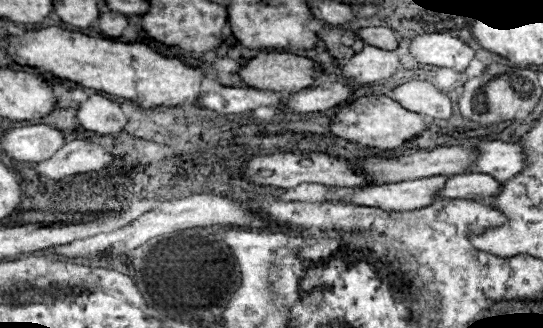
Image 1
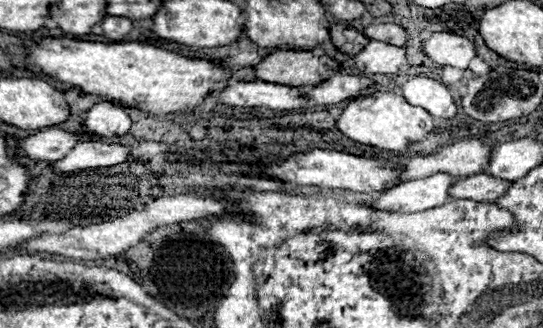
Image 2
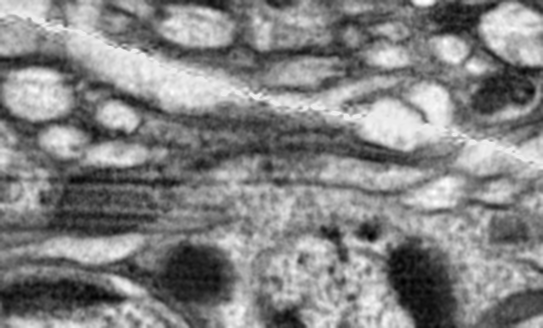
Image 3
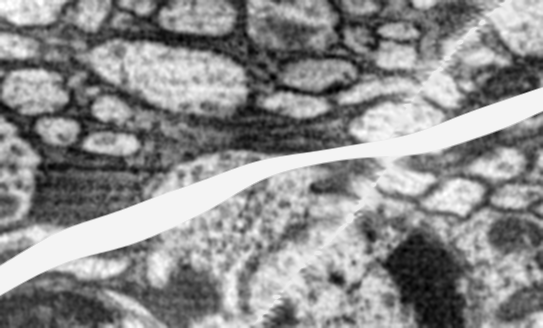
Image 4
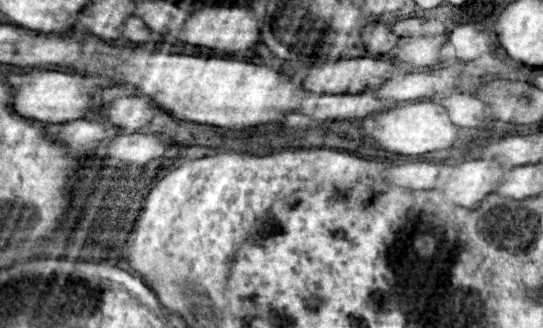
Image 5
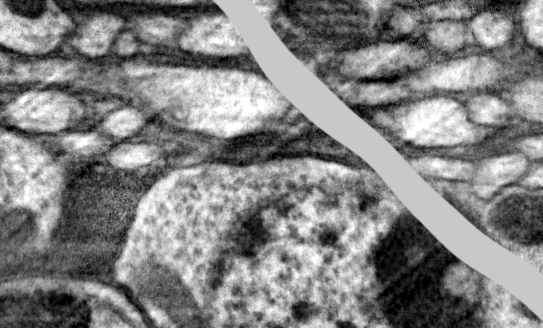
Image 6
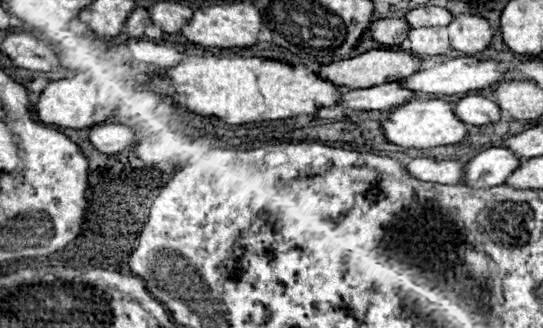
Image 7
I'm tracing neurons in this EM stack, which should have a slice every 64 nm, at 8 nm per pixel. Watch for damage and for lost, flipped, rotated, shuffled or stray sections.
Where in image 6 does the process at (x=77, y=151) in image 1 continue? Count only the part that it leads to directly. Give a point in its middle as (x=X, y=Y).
(x=131, y=156)

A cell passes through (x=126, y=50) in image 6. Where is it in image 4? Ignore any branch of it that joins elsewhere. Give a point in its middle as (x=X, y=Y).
(x=121, y=21)

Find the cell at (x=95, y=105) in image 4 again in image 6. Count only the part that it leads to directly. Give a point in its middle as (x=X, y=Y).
(x=124, y=123)

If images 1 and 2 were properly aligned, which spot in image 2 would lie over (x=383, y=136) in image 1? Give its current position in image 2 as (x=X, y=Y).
(x=382, y=132)

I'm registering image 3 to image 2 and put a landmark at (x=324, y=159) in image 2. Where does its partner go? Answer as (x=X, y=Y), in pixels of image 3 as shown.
(x=330, y=160)

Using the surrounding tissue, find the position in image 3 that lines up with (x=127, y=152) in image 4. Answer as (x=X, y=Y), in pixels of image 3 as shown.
(x=142, y=161)

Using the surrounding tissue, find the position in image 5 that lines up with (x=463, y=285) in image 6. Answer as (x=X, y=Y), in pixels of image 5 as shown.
(x=476, y=274)

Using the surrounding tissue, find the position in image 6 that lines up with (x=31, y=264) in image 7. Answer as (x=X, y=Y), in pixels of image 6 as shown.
(x=11, y=276)

